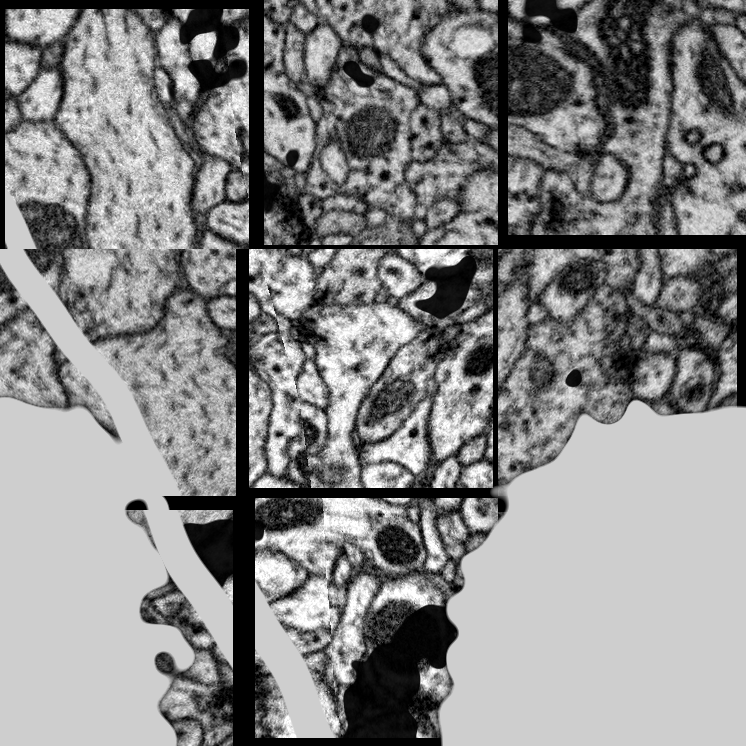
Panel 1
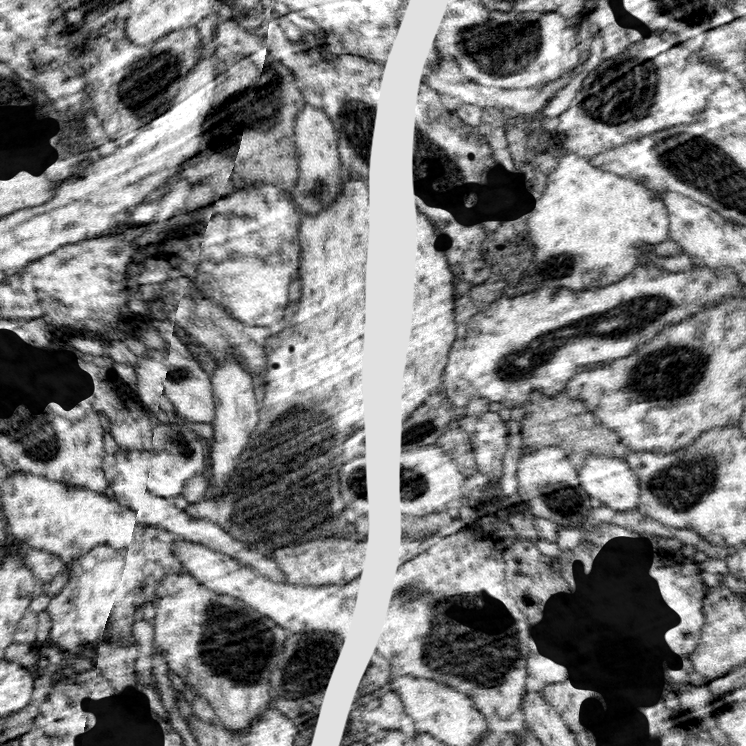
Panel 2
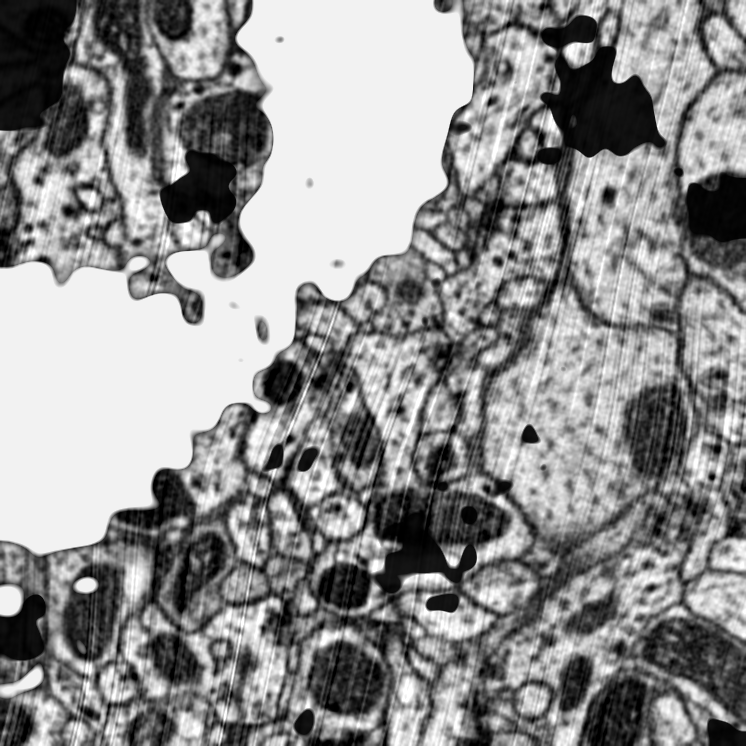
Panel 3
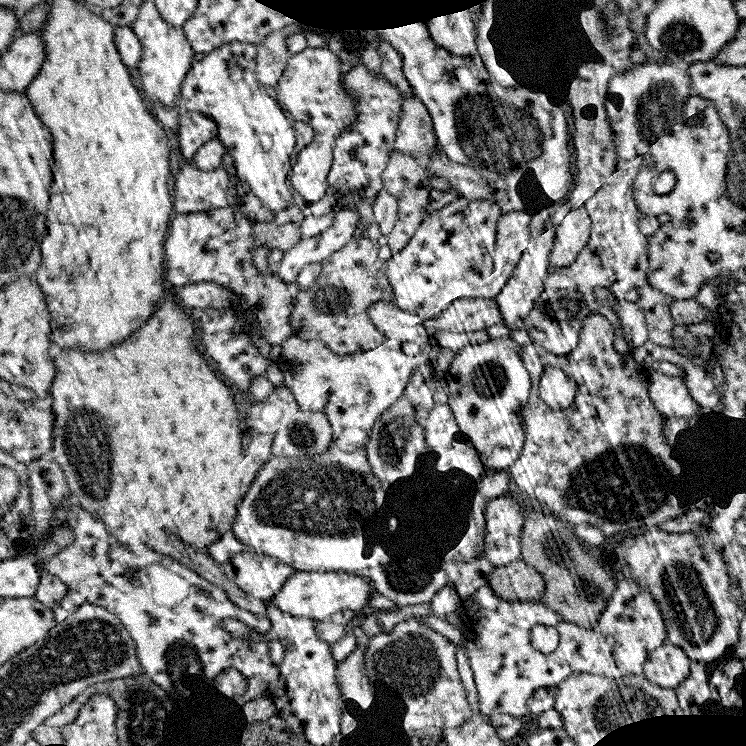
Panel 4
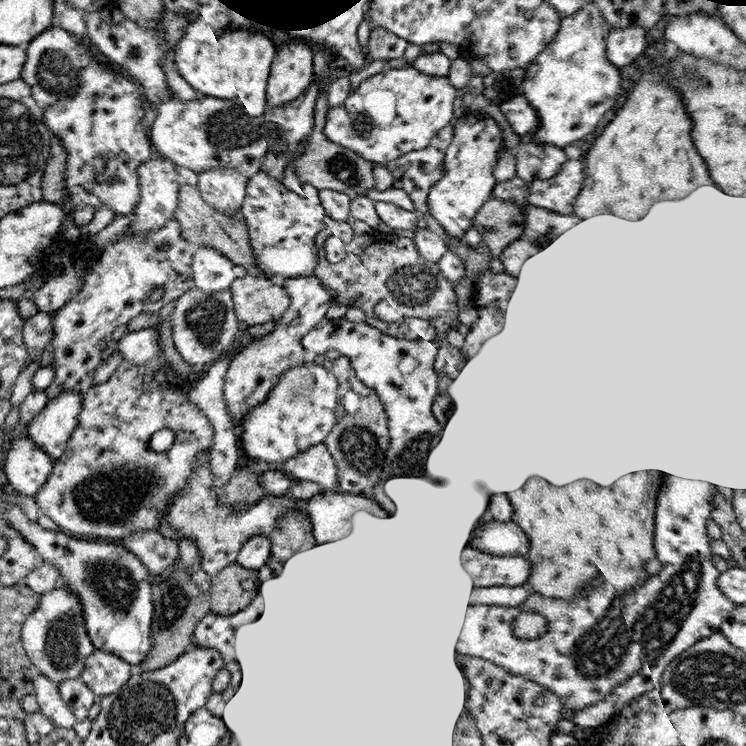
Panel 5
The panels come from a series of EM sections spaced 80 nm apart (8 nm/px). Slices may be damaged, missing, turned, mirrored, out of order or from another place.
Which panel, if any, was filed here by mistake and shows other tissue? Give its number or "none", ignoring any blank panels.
2

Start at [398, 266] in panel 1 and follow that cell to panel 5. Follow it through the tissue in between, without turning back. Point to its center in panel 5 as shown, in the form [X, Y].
[252, 373]

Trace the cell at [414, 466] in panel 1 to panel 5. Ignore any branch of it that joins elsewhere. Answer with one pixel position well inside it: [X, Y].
[299, 411]

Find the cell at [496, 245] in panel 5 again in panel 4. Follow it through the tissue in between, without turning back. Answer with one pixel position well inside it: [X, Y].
[283, 237]

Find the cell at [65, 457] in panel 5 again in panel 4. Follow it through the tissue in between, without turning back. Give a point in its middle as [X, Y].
[604, 462]

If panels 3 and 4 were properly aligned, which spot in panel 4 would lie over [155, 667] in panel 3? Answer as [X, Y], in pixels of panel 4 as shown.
[622, 653]

